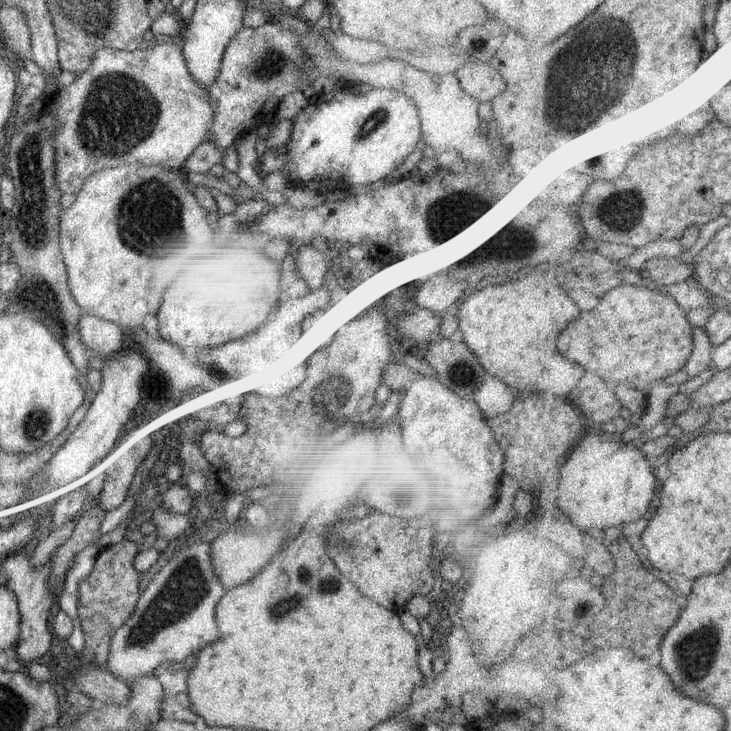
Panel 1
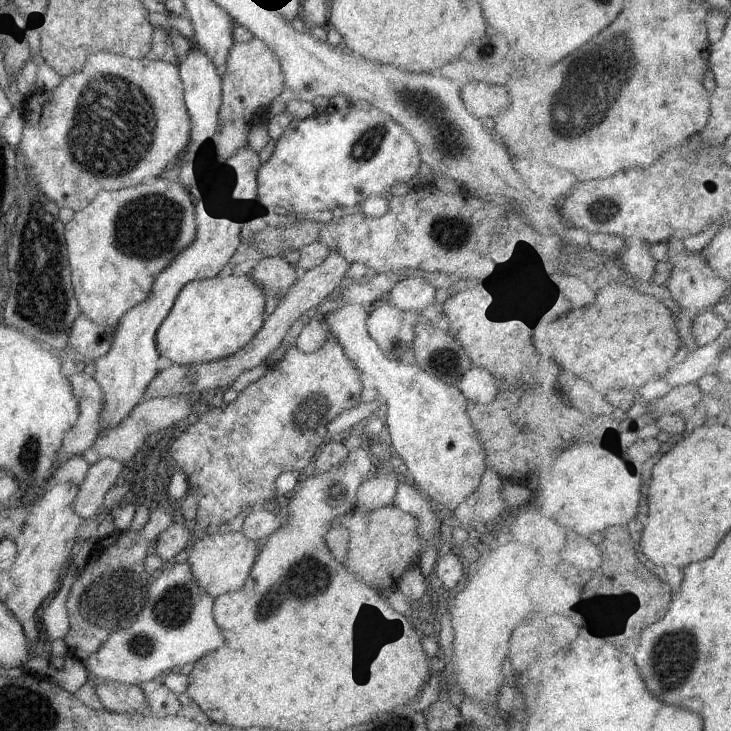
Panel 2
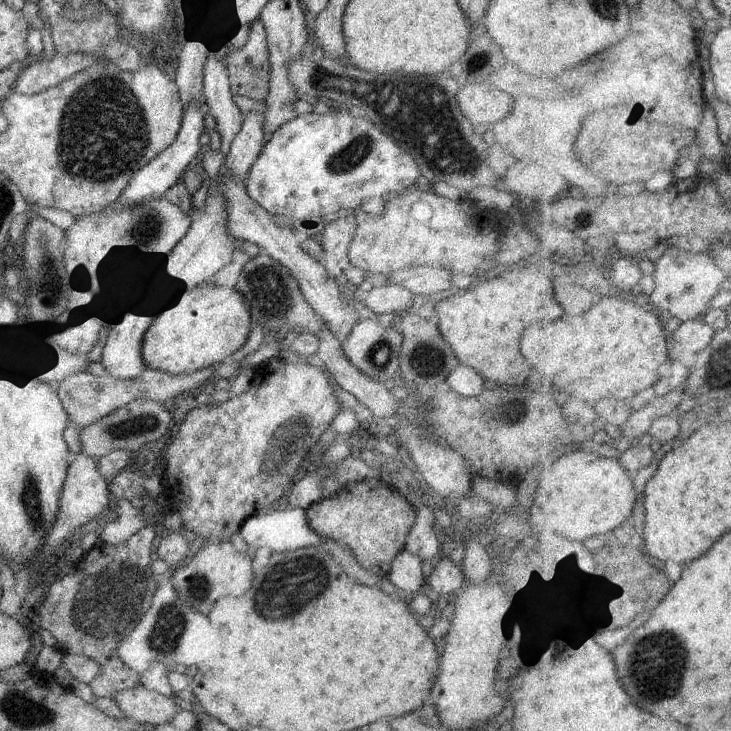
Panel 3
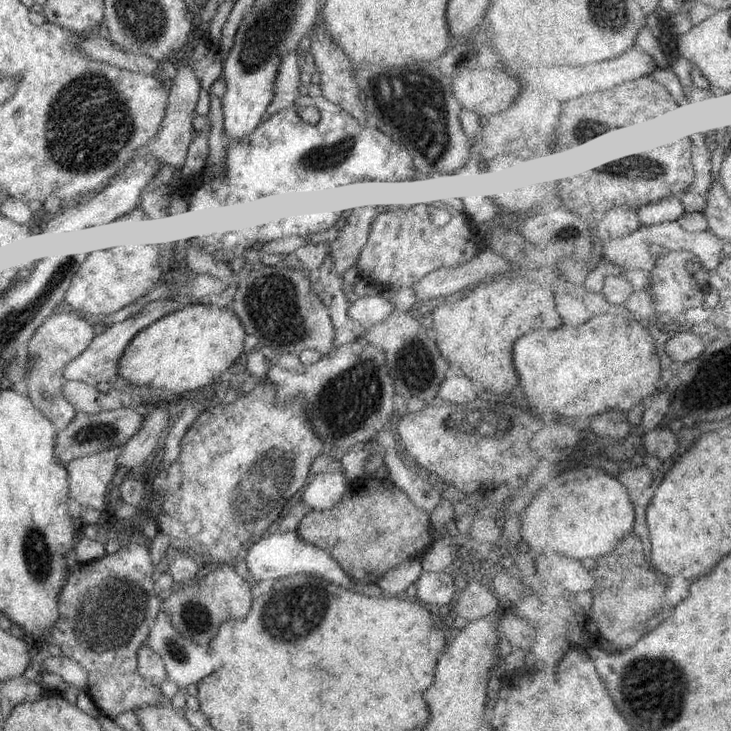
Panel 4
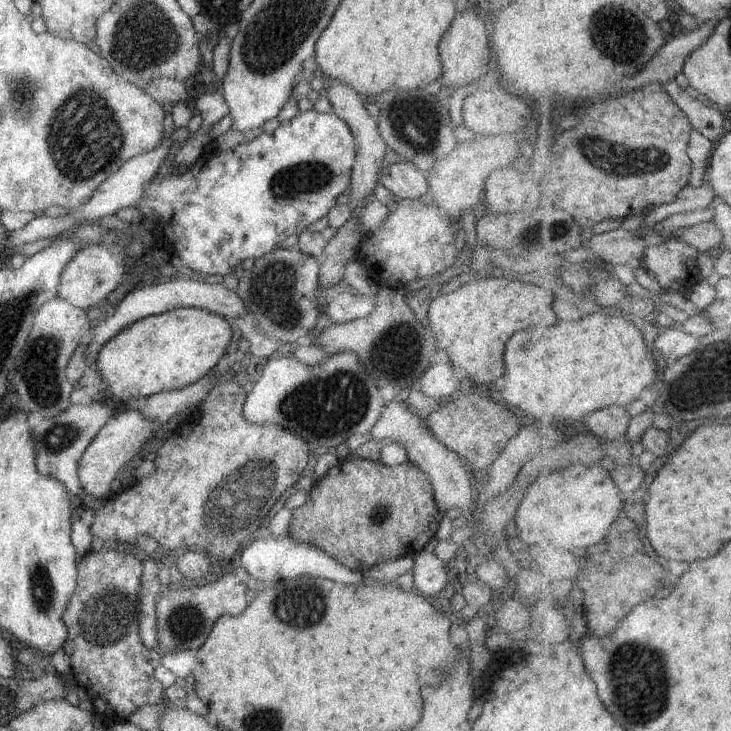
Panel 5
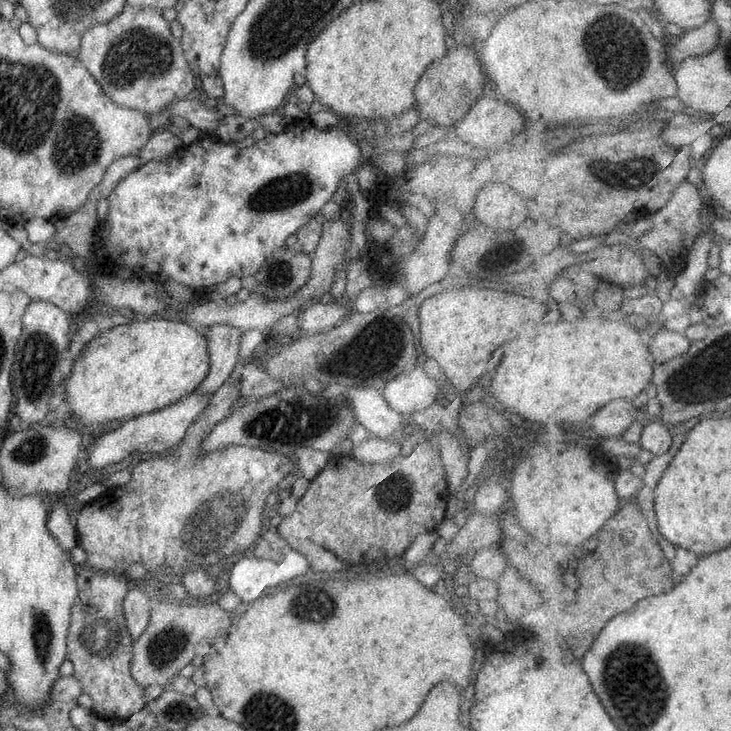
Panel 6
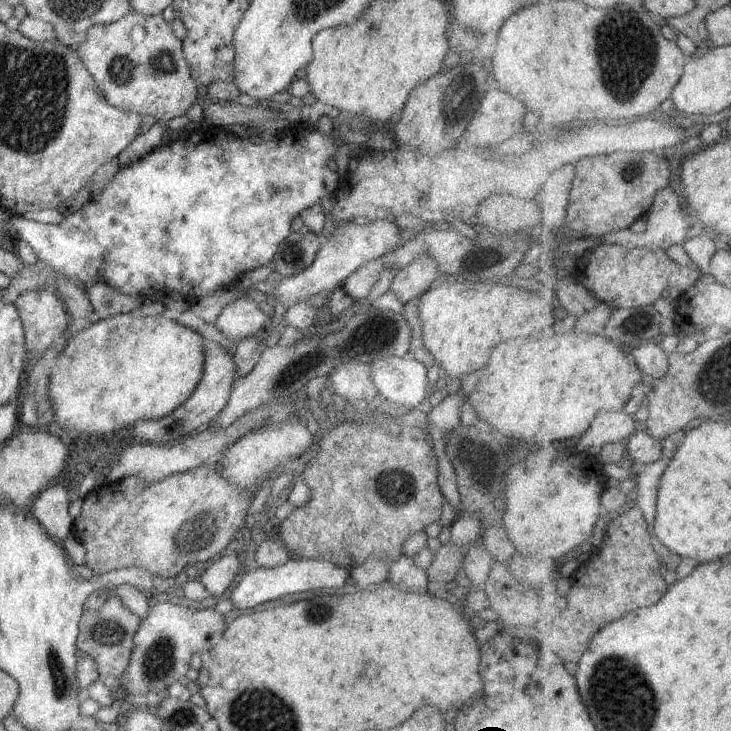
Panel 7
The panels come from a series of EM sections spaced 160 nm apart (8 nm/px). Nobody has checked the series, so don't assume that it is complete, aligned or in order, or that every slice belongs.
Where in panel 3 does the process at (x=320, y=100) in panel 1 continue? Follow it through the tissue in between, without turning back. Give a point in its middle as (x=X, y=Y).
(x=314, y=165)

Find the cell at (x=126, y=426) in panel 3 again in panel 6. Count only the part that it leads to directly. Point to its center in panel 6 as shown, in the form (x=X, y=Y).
(x=39, y=461)

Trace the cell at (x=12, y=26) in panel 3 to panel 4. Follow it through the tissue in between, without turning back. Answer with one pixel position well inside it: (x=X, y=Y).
(x=74, y=123)

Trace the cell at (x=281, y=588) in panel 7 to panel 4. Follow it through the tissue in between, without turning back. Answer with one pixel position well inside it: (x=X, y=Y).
(x=274, y=557)

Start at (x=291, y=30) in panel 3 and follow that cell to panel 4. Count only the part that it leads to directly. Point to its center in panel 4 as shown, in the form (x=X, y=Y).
(x=286, y=87)

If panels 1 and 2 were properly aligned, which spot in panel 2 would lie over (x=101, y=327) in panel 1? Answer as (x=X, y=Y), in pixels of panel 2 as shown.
(x=105, y=334)

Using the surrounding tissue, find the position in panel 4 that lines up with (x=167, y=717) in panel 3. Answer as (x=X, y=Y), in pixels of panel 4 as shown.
(x=170, y=729)

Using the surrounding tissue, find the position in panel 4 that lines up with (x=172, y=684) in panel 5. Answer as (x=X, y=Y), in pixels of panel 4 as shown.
(x=175, y=696)

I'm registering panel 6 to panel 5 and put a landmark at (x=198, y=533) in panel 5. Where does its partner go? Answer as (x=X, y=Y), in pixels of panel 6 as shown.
(x=191, y=540)

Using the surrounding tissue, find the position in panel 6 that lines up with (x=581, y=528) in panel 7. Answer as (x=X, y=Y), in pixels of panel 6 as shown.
(x=588, y=521)

